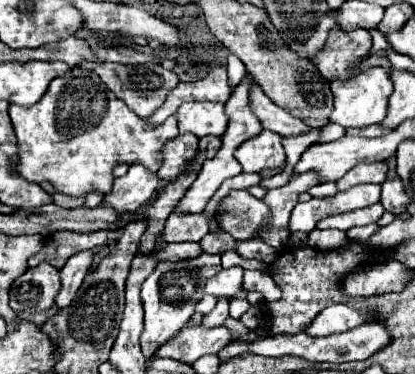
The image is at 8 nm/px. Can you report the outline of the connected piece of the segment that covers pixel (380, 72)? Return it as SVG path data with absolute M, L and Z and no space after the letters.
M369 67L367 71L349 77L349 79L333 79L331 91L335 95L335 109L329 115L331 123L337 123L341 127L367 127L377 125L377 121L383 121L387 99L393 93L393 81L385 67Z

